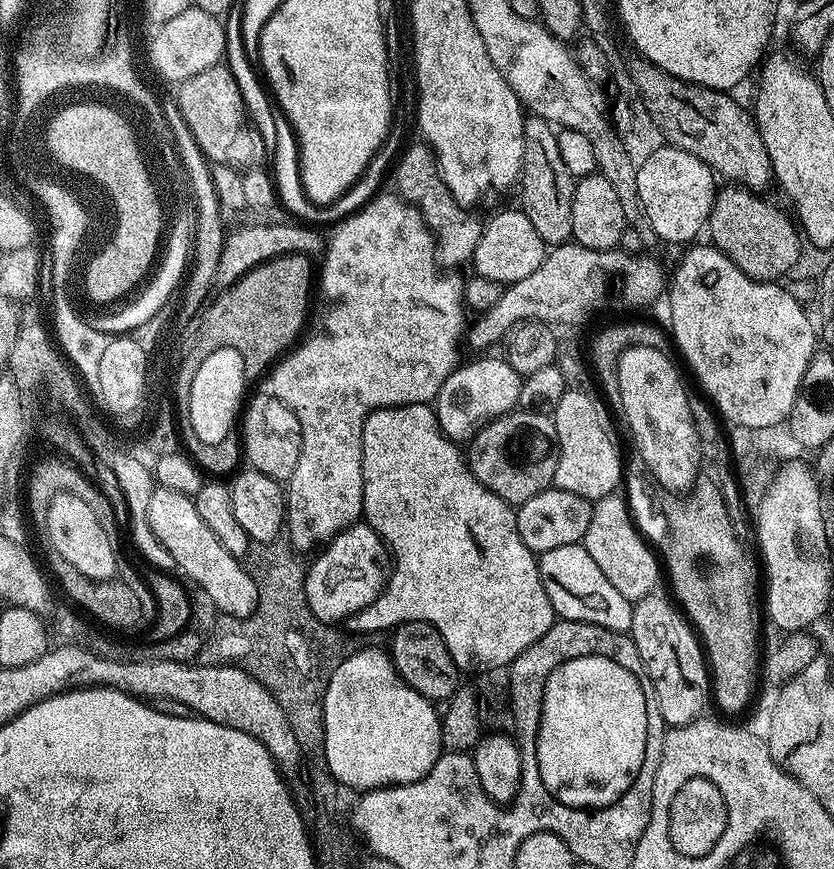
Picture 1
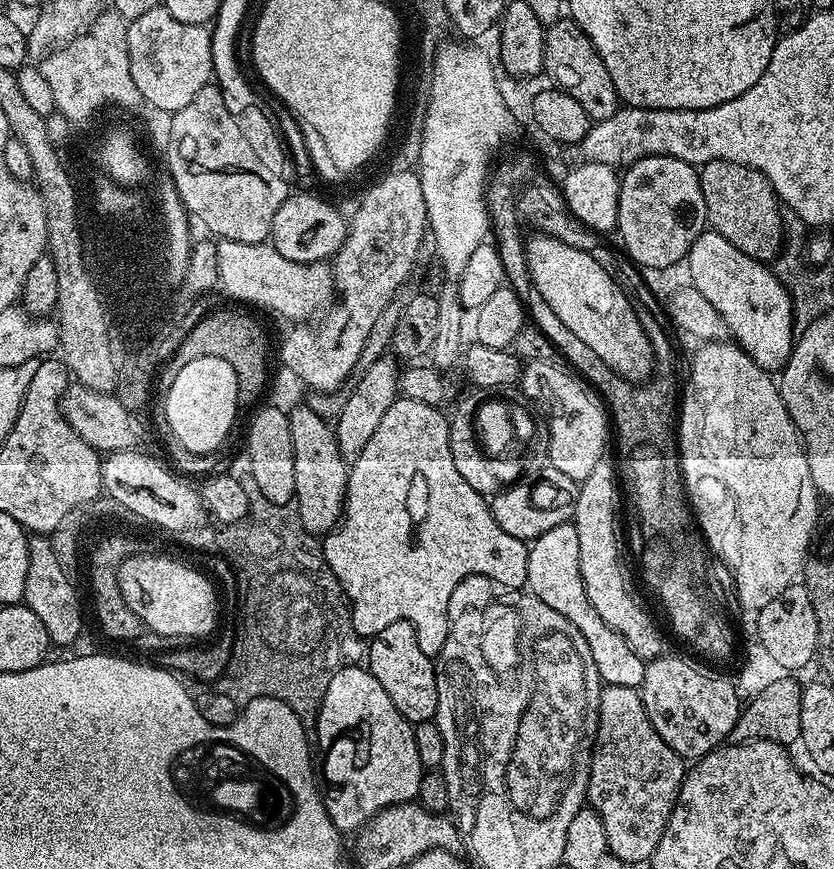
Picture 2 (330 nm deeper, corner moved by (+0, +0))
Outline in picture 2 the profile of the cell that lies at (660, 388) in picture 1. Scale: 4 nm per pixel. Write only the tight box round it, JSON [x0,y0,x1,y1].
[527,234,654,382]

